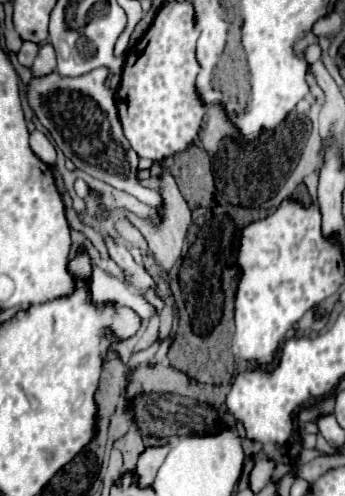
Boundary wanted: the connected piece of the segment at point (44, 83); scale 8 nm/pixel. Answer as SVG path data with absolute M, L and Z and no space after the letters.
M98 68L78 78L64 78L58 72L50 72L46 76L32 76L24 86L24 92L34 116L52 134L56 146L78 166L78 170L136 196L148 206L160 206L160 196L154 190L140 186L136 180L138 156L122 134L114 94L104 86L108 74L108 68Z

